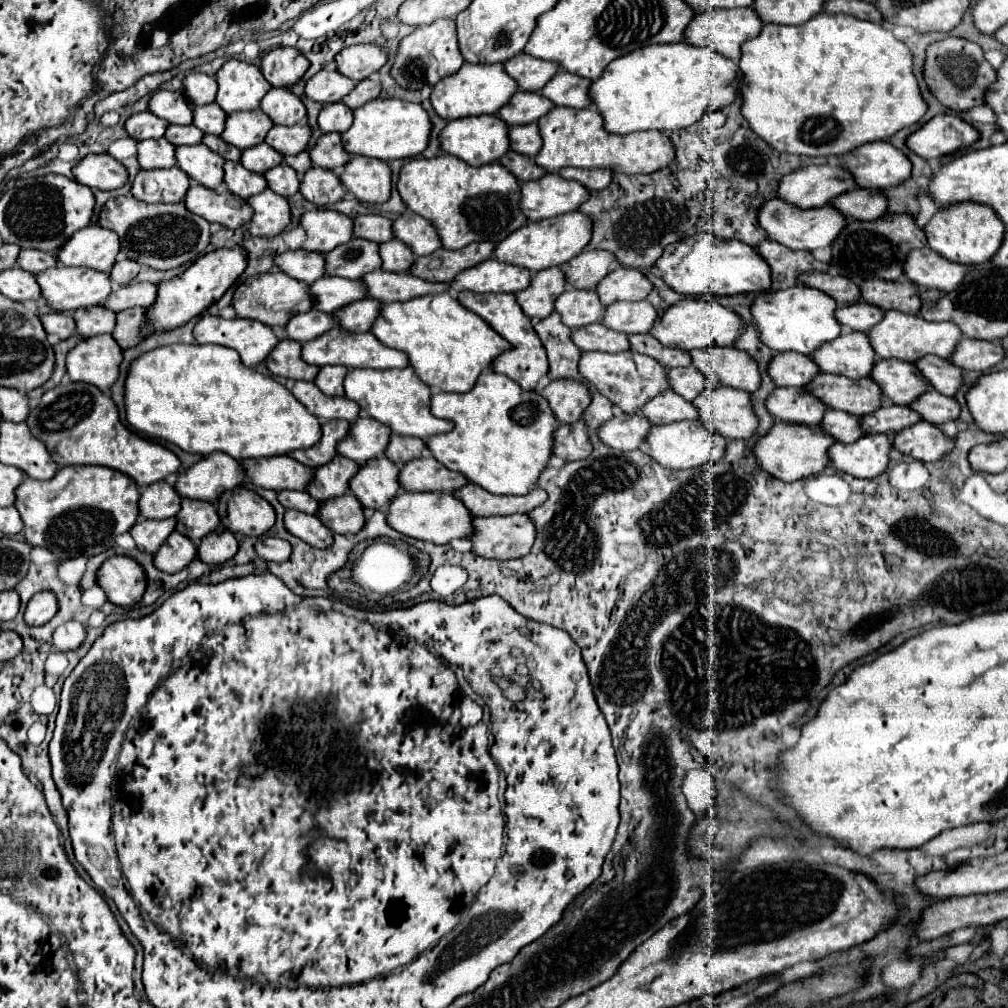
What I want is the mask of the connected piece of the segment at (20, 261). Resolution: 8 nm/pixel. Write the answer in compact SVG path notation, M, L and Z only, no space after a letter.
M21 250L17 256L17 266L31 274L39 274L51 266L57 266L57 260L55 260L55 254L49 254L49 252Z

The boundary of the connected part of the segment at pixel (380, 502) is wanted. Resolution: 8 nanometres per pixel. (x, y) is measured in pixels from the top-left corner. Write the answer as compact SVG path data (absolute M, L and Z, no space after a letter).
M377 456L359 466L357 474L349 480L349 490L361 502L363 508L381 508L399 492L399 468Z

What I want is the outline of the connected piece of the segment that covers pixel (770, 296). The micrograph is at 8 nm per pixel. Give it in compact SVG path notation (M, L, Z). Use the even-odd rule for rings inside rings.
M793 286L781 292L761 292L753 298L751 316L759 330L759 340L777 352L799 352L811 356L823 342L835 340L841 334L841 326L835 320L835 300L807 286Z

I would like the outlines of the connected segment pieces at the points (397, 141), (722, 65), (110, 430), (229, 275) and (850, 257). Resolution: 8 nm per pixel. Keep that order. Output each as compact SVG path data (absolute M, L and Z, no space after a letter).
M377 98L377 100L363 104L361 108L353 110L353 118L355 118L353 126L341 134L343 148L351 156L377 158L377 160L383 160L390 165L394 160L419 156L427 148L431 122L429 122L427 112L419 104L403 102L397 98L389 98L389 100Z
M685 42L653 44L621 56L589 86L589 98L603 116L603 128L611 134L681 130L695 124L705 112L731 104L737 92L739 80L733 60Z
M67 382L47 390L31 408L25 424L29 426L31 434L45 444L59 468L77 464L107 466L129 476L137 488L145 488L167 478L169 474L175 474L181 466L179 458L171 450L125 428L119 420L119 412L113 400L103 396L101 390L93 388L91 384Z
M243 248L233 250L213 250L201 258L197 258L183 274L163 280L157 284L157 298L145 312L145 324L141 326L141 336L149 338L161 330L173 330L191 318L203 314L213 302L217 302L225 290L241 276L247 266L247 254Z
M885 214L873 222L851 220L841 234L833 240L833 258L831 264L841 270L841 276L861 282L865 278L883 278L883 280L901 280L901 264L905 256L925 246L925 232L915 224L907 214Z

